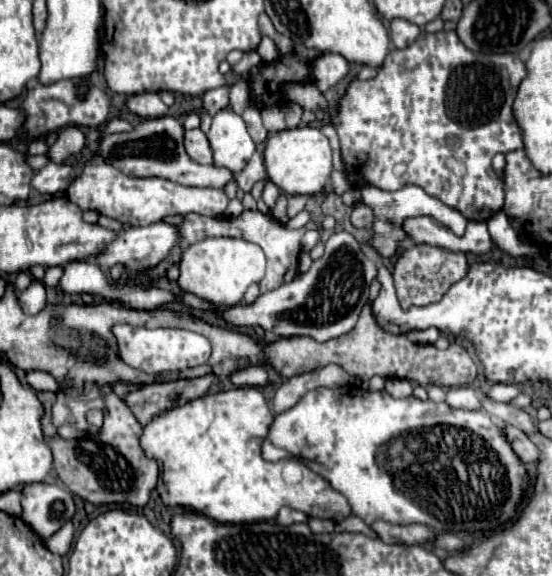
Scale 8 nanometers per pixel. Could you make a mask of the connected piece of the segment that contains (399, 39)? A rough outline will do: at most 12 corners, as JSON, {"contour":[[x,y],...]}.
{"contour":[[405,19],[391,21],[391,41],[405,49],[419,35],[419,27]]}

